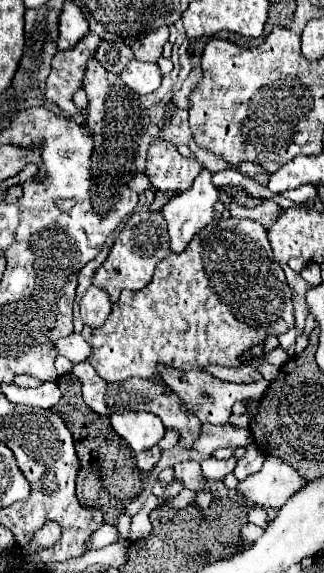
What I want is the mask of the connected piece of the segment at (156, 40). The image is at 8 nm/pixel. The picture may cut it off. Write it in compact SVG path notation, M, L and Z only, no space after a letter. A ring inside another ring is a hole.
M156 28L148 32L140 42L132 46L136 60L156 62L162 56L162 46L168 42L168 28Z

